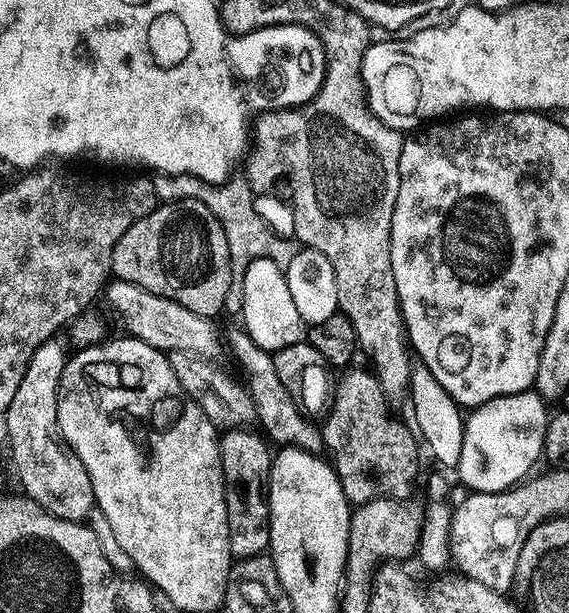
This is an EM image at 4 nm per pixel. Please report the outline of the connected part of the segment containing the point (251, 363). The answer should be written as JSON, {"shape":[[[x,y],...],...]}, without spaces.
{"shape":[[[251,351],[248,354],[244,367],[246,369],[246,388],[255,403],[257,422],[261,424],[261,430],[267,435],[267,438],[280,447],[289,447],[306,450],[308,453],[317,455],[325,452],[323,430],[311,422],[300,409],[296,401],[286,387],[282,386],[282,381],[278,379],[278,373],[274,369],[272,356],[266,351]]]}

